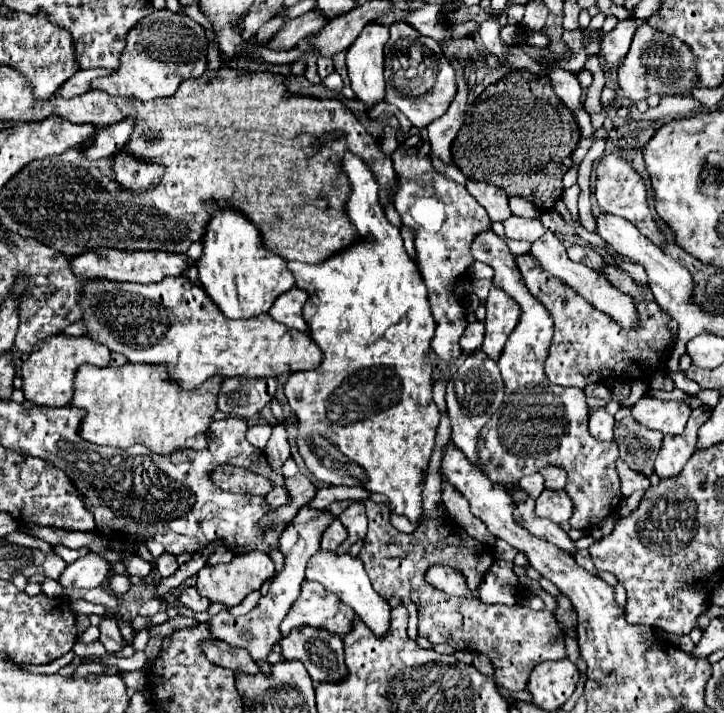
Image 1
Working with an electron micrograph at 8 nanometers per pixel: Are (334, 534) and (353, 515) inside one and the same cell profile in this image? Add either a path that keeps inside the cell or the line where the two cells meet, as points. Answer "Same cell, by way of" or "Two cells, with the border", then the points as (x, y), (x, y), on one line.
Two cells, with the border (336, 551), (347, 538), (347, 530), (338, 519)

